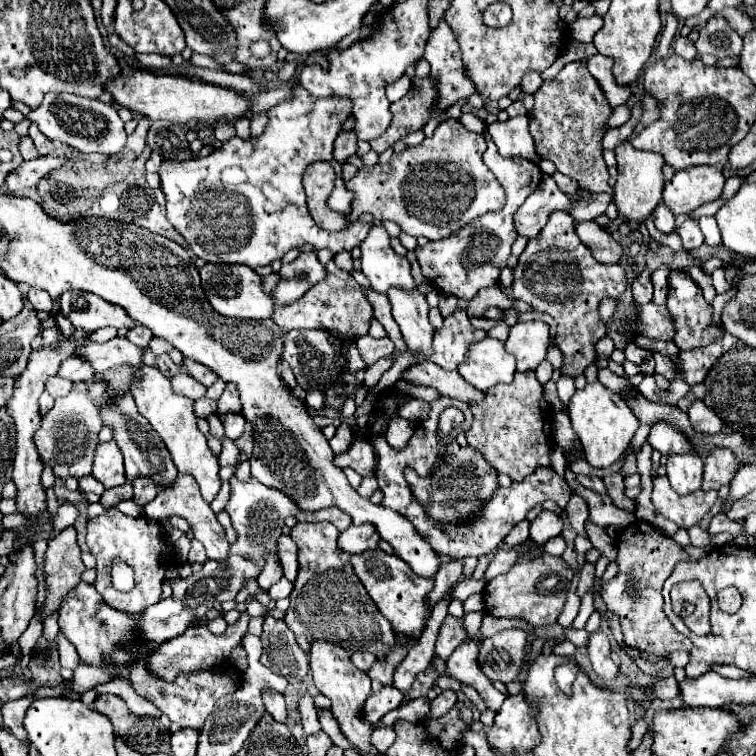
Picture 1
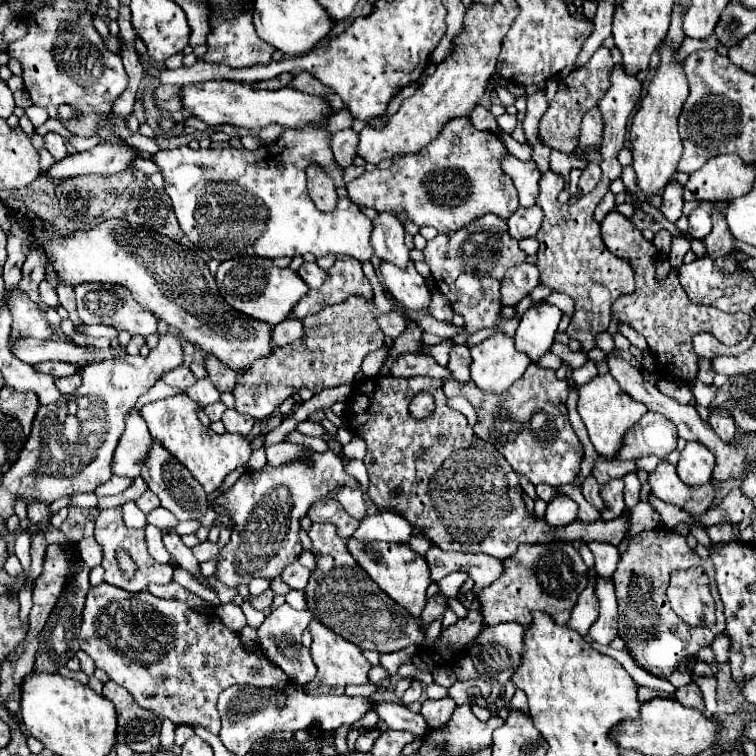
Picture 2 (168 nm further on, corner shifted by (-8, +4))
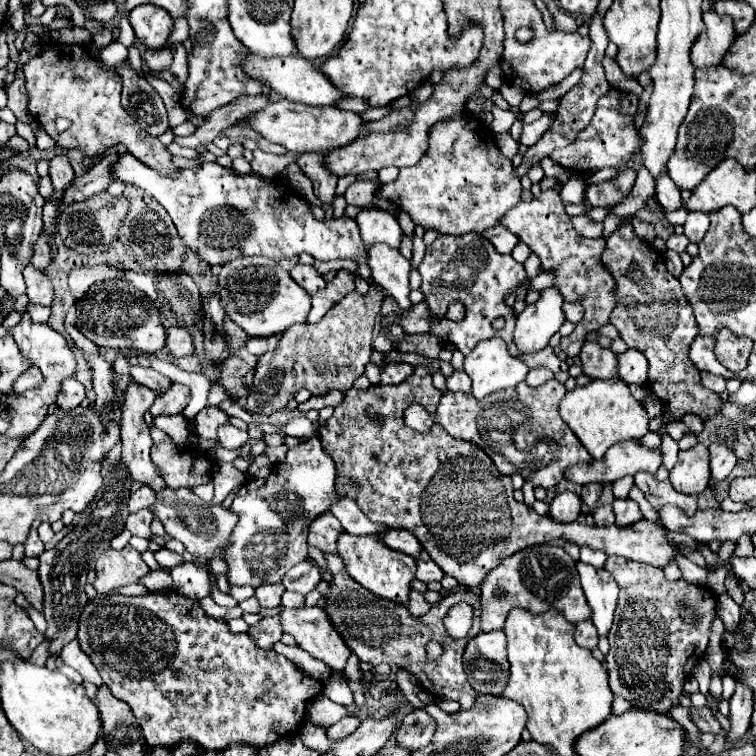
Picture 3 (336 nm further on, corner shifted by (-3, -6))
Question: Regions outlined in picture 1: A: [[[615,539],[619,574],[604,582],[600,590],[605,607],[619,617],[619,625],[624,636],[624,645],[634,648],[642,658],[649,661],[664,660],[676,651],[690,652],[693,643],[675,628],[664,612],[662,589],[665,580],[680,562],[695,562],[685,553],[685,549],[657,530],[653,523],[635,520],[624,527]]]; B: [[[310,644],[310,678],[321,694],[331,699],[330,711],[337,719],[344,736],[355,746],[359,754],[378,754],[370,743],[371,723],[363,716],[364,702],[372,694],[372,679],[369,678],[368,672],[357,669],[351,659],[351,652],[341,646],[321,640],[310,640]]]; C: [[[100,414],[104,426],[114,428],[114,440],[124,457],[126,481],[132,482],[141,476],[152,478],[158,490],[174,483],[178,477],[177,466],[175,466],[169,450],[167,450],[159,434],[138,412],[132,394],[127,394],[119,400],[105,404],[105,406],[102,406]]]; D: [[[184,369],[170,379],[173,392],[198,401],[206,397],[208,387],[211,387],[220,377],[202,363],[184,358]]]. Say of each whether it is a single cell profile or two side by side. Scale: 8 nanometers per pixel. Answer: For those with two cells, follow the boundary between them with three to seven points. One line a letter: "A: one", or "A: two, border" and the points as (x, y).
A: one
B: one
C: one
D: two, border (184, 368), (187, 373), (206, 388)

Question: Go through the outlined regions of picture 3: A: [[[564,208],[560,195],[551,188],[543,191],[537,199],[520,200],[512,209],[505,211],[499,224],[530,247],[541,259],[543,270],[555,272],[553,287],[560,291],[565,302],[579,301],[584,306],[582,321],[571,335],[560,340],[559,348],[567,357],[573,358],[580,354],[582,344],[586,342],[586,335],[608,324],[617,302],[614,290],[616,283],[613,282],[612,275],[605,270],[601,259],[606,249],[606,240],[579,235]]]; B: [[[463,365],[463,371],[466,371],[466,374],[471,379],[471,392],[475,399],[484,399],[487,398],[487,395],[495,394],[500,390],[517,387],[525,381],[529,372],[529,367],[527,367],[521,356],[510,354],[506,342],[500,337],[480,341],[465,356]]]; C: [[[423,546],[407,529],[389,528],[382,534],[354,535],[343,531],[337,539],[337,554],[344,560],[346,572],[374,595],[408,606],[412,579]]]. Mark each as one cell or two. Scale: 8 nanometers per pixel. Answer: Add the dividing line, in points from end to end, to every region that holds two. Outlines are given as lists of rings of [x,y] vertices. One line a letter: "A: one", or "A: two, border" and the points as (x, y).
A: one
B: one
C: two, border (381, 534), (380, 537), (391, 548), (410, 554), (417, 559)

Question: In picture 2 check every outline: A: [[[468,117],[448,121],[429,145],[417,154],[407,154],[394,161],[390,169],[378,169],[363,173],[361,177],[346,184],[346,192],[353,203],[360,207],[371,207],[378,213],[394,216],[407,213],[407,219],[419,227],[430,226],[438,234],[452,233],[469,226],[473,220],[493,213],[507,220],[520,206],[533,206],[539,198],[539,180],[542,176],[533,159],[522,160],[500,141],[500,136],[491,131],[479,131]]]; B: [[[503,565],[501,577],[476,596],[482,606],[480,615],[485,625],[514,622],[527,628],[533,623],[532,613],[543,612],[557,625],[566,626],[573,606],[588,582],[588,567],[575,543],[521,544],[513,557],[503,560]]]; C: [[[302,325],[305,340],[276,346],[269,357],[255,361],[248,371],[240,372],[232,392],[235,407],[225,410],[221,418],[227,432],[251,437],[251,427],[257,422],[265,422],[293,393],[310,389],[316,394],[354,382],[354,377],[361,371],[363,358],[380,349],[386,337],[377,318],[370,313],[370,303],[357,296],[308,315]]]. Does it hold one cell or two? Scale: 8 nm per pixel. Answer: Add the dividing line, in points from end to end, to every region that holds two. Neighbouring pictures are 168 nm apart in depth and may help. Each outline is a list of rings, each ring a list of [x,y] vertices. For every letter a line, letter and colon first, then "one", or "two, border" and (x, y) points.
A: two, border (507, 152), (501, 157), (499, 164), (511, 179), (520, 205)
B: one
C: two, border (234, 407), (237, 411), (252, 416), (257, 421)

